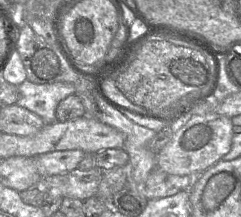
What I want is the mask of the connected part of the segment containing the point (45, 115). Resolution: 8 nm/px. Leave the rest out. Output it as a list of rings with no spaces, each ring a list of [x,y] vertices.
[[[25,80],[18,86],[17,105],[39,115],[45,125],[57,122],[56,108],[61,100],[75,94],[75,87],[67,82],[38,84]]]

